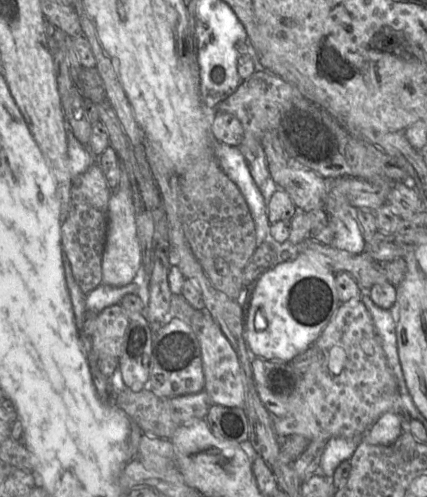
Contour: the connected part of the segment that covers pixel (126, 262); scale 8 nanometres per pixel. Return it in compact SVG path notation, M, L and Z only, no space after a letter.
M116 189L108 205L106 243L102 259L102 283L124 286L133 282L142 264L142 250L137 236L133 192L130 189Z

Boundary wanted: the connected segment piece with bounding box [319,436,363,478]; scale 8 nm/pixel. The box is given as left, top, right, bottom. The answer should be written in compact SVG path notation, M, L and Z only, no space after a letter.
M362 436L357 438L331 438L324 446L319 463L319 473L332 478L336 468L344 461L350 460Z

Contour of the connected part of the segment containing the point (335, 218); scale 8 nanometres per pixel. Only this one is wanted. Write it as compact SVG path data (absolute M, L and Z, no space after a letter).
M352 211L335 212L330 220L334 229L333 247L351 254L360 254L365 251L366 243Z

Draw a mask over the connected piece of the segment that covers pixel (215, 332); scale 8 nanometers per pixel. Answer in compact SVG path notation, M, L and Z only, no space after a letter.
M209 313L203 314L195 326L198 338L204 373L204 390L211 403L228 407L239 407L245 410L245 382L238 356L219 325Z

